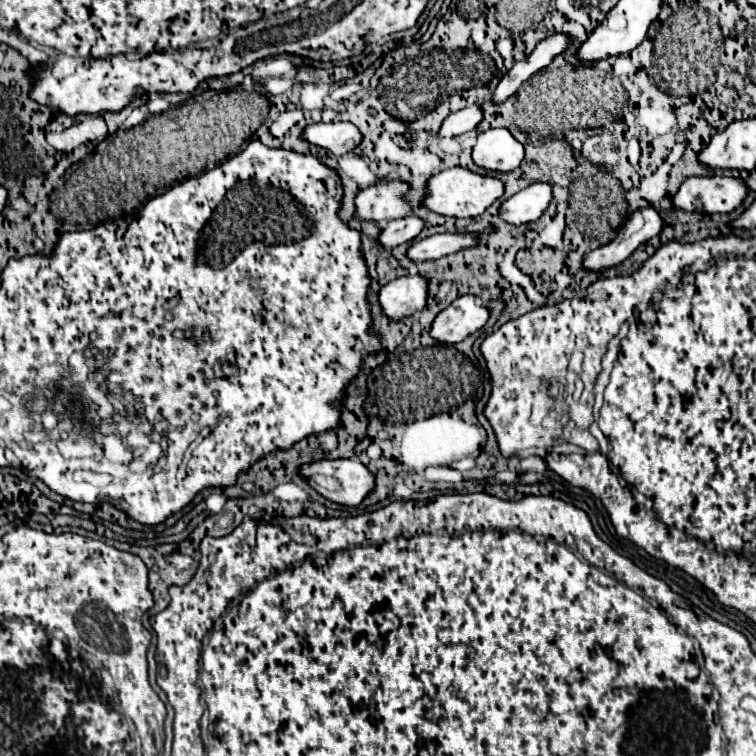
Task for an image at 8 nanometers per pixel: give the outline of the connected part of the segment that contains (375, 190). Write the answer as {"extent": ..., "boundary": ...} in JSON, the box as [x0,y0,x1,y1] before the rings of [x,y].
{"extent":[356,180,412,220],"boundary":[[[388,180],[360,190],[356,196],[356,216],[360,220],[396,220],[412,214],[412,206],[406,200],[410,184],[404,180]]]}

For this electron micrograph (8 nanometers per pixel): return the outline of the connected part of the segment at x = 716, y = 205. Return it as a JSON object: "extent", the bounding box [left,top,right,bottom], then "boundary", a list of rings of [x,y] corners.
{"extent":[674,176,748,214],"boundary":[[[690,176],[674,196],[674,206],[686,212],[726,214],[736,210],[748,196],[742,178],[730,176]]]}

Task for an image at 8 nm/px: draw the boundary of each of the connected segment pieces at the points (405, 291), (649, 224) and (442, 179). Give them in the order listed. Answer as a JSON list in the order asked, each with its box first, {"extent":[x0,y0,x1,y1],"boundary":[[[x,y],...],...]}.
[{"extent":[380,274,428,320],"boundary":[[[422,274],[400,276],[380,290],[380,304],[392,320],[414,316],[426,306],[428,280]]]},{"extent":[584,206,664,272],"boundary":[[[654,206],[632,212],[612,242],[592,250],[584,258],[584,268],[598,272],[624,262],[640,244],[658,236],[662,228],[664,222]]]},{"extent":[424,168,504,218],"boundary":[[[448,168],[442,170],[440,174],[432,176],[428,182],[430,194],[424,198],[424,204],[438,214],[444,216],[454,216],[454,218],[470,218],[470,216],[480,216],[494,200],[498,200],[504,194],[504,182],[488,176],[488,174],[476,174],[468,168]]]}]

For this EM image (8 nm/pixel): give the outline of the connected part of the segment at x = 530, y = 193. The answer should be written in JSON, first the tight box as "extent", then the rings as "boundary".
{"extent":[500,182,552,226],"boundary":[[[534,182],[500,206],[500,218],[516,226],[534,222],[546,212],[552,198],[552,186],[548,182]]]}

